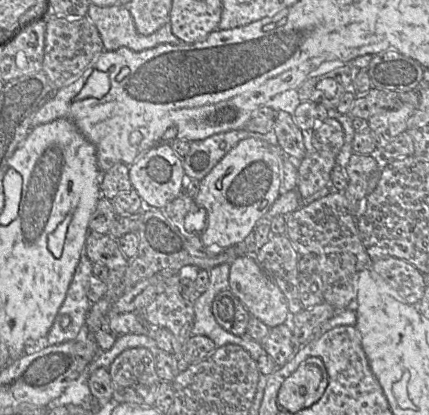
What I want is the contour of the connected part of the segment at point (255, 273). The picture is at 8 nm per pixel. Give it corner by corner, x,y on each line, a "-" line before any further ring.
240,256
230,263
229,289
242,302
251,316
269,328
290,320
287,300
279,286
262,270
253,256

